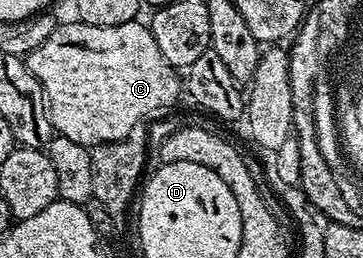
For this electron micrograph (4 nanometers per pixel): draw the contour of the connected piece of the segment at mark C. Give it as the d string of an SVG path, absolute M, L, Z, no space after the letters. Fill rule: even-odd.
M81 20L73 21L63 21L56 32L40 44L40 48L24 59L32 76L40 80L50 106L50 119L58 134L91 148L101 146L103 142L118 142L129 136L134 126L154 116L149 114L177 100L178 90L180 94L179 71L160 56L160 48L156 48L156 40L152 40L152 32L145 21L135 20L115 26L93 26Z

